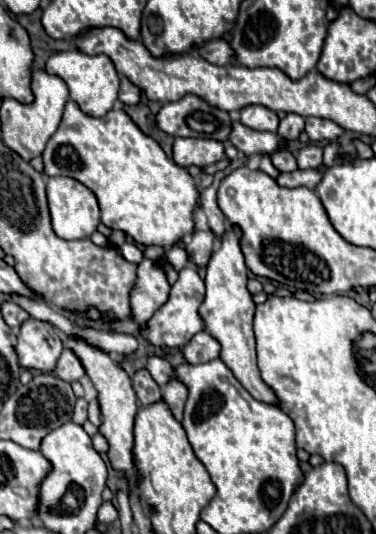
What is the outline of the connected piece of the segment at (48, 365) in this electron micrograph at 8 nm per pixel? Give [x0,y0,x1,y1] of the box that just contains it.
[16,318,62,372]

